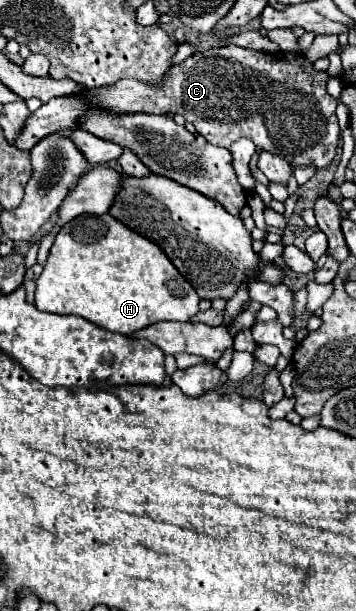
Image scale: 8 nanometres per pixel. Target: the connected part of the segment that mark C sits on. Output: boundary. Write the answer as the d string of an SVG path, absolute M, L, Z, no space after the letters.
M222 46L222 48L210 48L206 52L196 52L194 56L186 58L180 64L174 64L166 76L162 78L160 86L148 86L138 80L118 80L114 86L86 90L82 96L60 96L58 100L50 100L42 104L32 116L26 120L26 126L22 128L20 136L16 138L16 148L30 150L34 148L42 138L64 132L64 130L76 130L78 120L86 116L90 108L100 108L110 114L164 114L174 116L182 114L188 122L196 126L196 132L202 134L210 144L230 148L230 144L238 138L250 138L258 150L266 150L278 156L284 156L286 162L294 168L314 164L318 170L328 166L336 156L336 146L340 140L340 126L336 118L336 100L326 92L328 72L314 70L312 62L300 54L300 52L254 52L240 46Z

